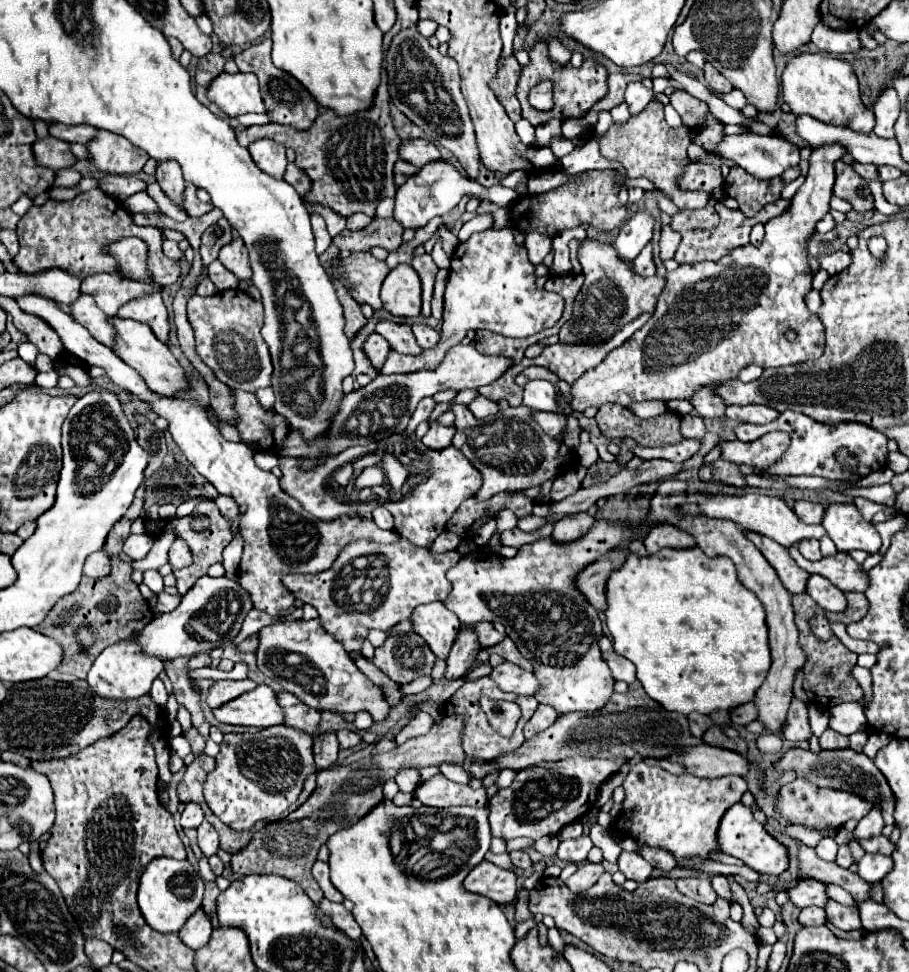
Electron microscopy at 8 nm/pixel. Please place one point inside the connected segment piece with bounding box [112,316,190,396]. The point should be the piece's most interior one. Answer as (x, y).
(136, 343)

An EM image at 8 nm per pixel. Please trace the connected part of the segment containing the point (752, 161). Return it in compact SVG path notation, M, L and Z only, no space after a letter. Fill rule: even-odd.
M736 134L736 136L724 136L722 142L710 152L722 160L734 160L740 168L750 172L752 176L760 180L776 178L782 176L786 168L792 168L800 162L800 148L782 136L770 134L770 136L760 136L760 134Z

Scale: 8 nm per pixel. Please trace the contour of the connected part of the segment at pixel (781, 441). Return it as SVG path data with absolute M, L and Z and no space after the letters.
M768 432L754 442L716 442L720 446L720 458L734 464L748 464L750 468L768 468L790 446L786 432Z

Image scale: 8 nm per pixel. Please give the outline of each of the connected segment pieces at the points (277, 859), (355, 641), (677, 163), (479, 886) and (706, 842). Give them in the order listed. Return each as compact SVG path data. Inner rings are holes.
M450 716L436 722L426 736L412 738L406 744L386 754L368 756L350 766L334 766L330 770L320 770L316 792L312 792L312 796L296 812L288 814L282 820L270 822L262 830L258 830L248 842L248 846L232 856L230 870L242 876L278 874L278 876L290 878L304 888L304 892L310 896L312 902L318 904L324 894L312 876L312 866L316 862L316 854L320 846L326 844L326 840L334 832L342 828L350 828L360 818L364 818L372 808L376 808L384 800L382 784L388 778L394 778L398 770L434 766L434 764L440 764L440 760L460 760L464 764L462 730L464 730L464 718Z
M402 538L394 544L356 540L338 554L328 570L308 576L288 574L282 578L282 584L294 598L318 610L320 626L332 634L348 654L360 654L368 630L390 630L404 618L410 618L416 606L436 600L444 602L450 594L446 572L456 566L460 558L462 554L458 550L432 554L430 546L414 546Z
M652 100L648 108L640 114L628 120L626 126L618 128L612 124L608 134L600 140L600 150L602 156L610 160L618 160L630 178L648 178L656 184L656 188L672 194L674 204L678 208L688 208L688 210L698 210L708 204L708 194L706 192L684 192L676 186L676 176L682 174L688 166L688 154L686 148L690 146L690 130L680 126L680 128L670 128L664 120L664 106L658 100Z
M486 860L470 870L464 880L464 888L468 892L494 900L496 904L512 904L518 892L514 872L498 868Z
M638 762L624 778L626 798L622 814L614 820L614 832L628 836L636 842L636 852L644 846L662 848L670 852L680 868L688 868L686 860L700 858L712 860L712 852L720 852L718 826L730 806L740 802L748 790L746 780L740 776L722 776L704 780L688 774L670 774L662 766Z

